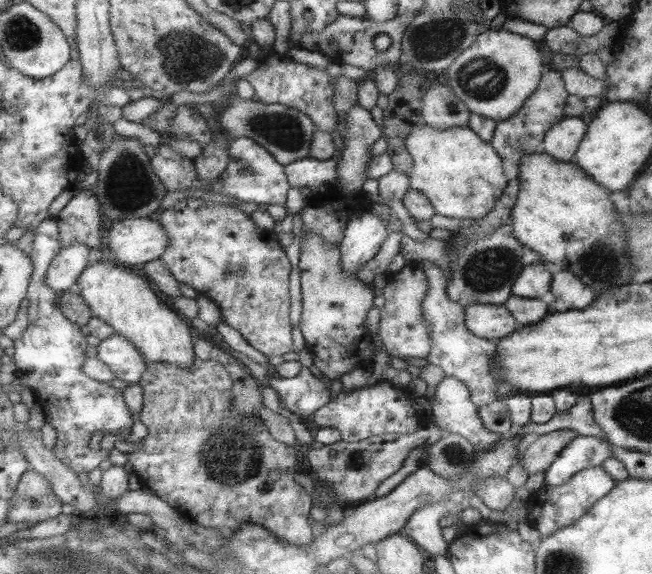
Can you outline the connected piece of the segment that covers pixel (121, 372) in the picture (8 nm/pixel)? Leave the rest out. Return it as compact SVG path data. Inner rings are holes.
M117 332L102 341L97 348L97 356L116 372L117 378L128 383L142 382L142 377L150 370L146 354L138 348L138 344L122 336L122 333Z

